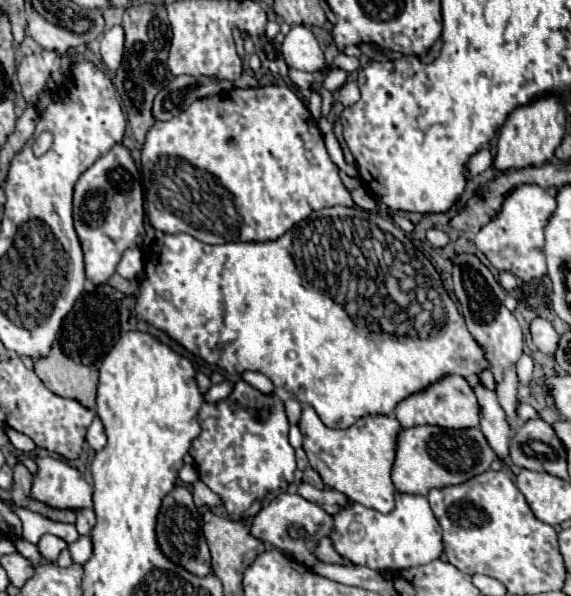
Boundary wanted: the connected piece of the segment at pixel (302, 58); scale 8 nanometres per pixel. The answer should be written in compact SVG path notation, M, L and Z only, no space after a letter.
M294 26L282 44L284 60L290 68L304 70L304 72L316 72L326 66L324 54L318 46L316 36L306 26Z

